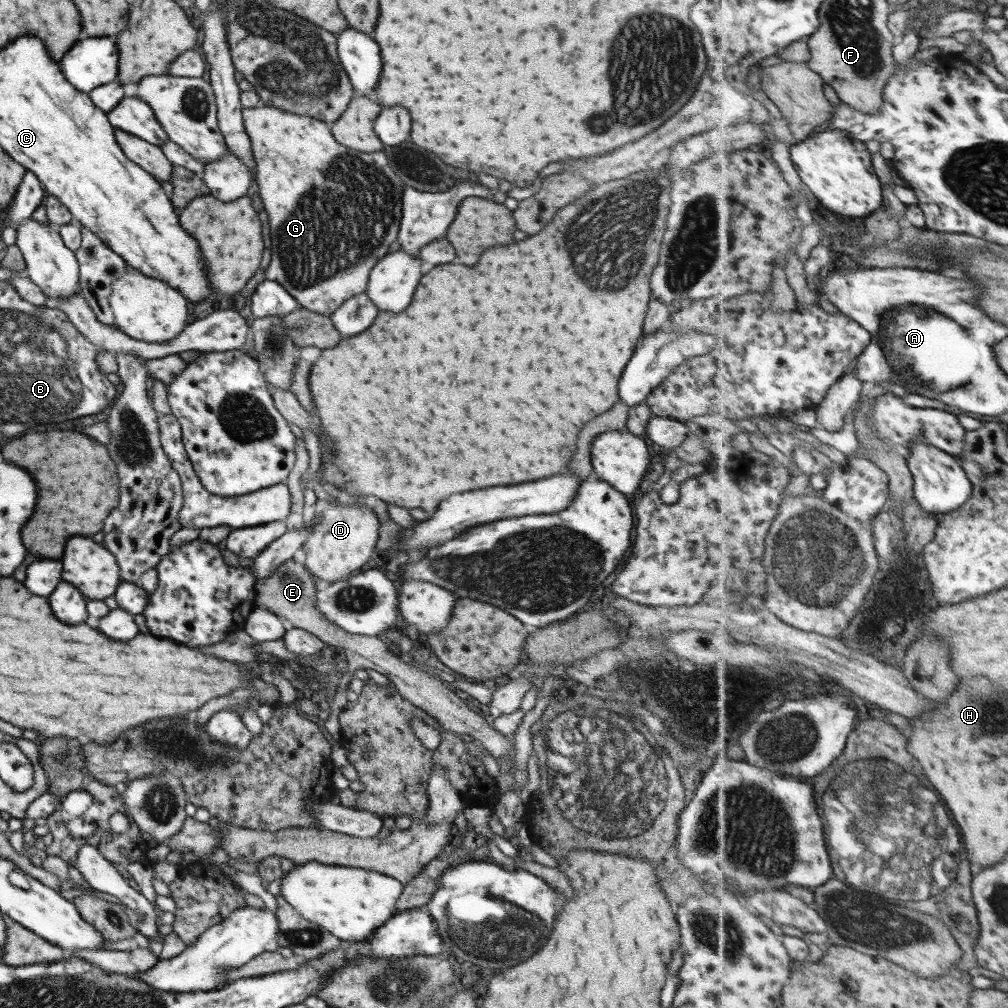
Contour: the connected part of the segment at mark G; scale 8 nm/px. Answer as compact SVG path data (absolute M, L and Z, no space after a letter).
M276 106L244 108L242 114L258 170L256 182L264 210L268 212L272 234L272 258L265 276L283 286L302 308L331 315L343 302L365 292L372 267L397 240L403 217L404 182L388 164L384 152L363 153L342 146L333 137L329 123L286 112Z

